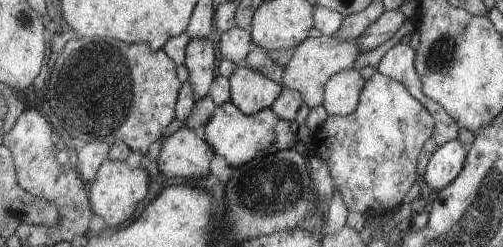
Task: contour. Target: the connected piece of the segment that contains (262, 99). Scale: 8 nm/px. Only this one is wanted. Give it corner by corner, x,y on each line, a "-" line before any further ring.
240,64
228,79
229,101
243,114
249,116
259,113
260,110
269,109
280,97
284,88
280,83
273,82
273,79
243,64

